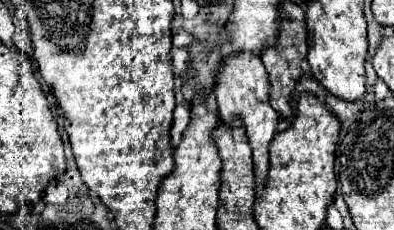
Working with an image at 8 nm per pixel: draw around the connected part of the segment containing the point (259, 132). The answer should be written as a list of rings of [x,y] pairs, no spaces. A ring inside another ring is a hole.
[[[231,55],[225,59],[225,63],[219,67],[219,75],[215,81],[215,95],[217,105],[221,113],[221,121],[225,125],[231,125],[235,119],[243,123],[245,135],[249,139],[249,145],[253,149],[253,165],[255,165],[255,177],[257,181],[265,183],[269,173],[269,143],[277,133],[279,115],[269,105],[269,73],[263,67],[261,59],[257,55]]]

